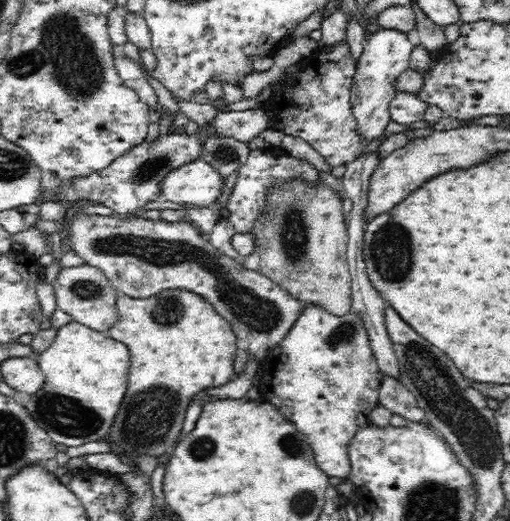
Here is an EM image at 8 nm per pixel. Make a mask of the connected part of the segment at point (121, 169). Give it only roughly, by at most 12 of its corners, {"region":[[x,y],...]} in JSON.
{"region":[[198,134],[134,144],[56,198],[120,215],[162,197],[171,170],[202,155]]}

